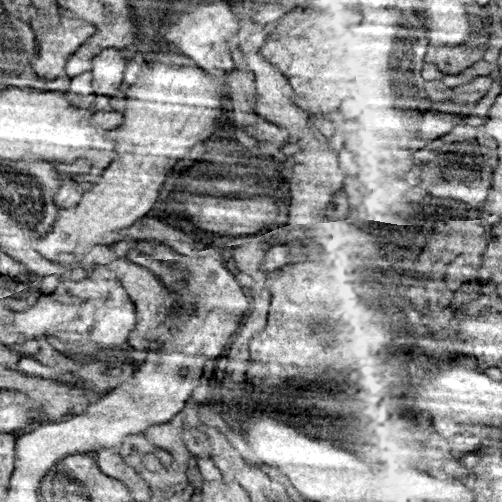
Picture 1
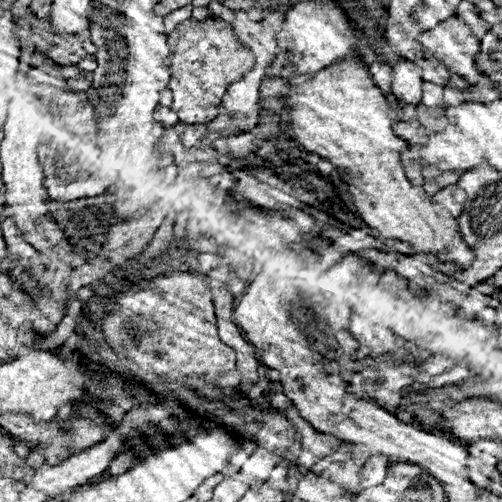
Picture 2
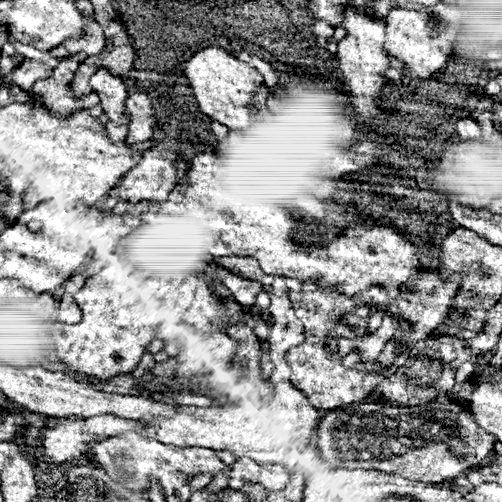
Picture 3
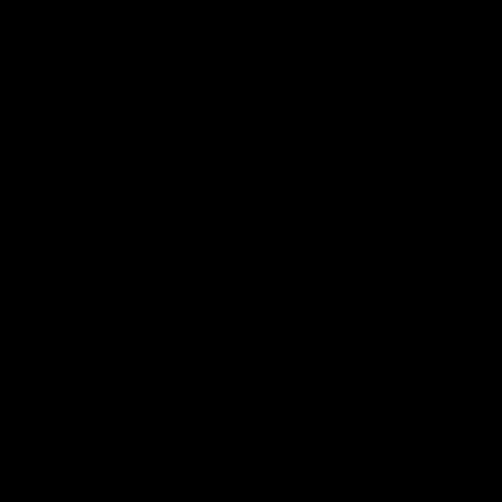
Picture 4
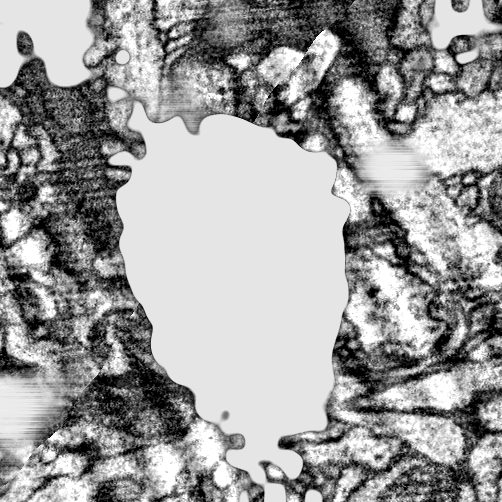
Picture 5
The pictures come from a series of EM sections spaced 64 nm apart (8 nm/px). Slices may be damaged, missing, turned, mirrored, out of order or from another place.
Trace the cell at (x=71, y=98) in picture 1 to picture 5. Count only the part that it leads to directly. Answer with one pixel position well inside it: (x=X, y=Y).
(x=438, y=82)

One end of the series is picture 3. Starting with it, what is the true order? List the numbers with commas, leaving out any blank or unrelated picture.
3, 5, 1, 2

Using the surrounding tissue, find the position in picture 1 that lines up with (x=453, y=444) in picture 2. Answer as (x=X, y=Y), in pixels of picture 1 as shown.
(x=31, y=435)

